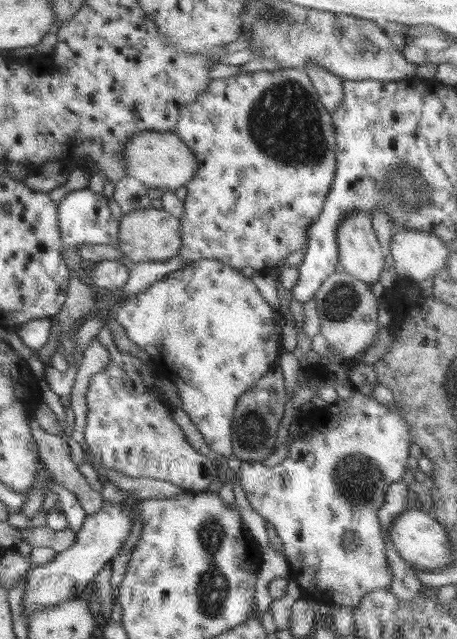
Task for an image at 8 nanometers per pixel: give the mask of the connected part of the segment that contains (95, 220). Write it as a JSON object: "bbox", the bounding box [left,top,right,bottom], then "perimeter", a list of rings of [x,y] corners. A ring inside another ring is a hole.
{"bbox":[57,187,120,278],"perimeter":[[[88,187],[66,194],[65,198],[57,206],[58,227],[61,235],[61,256],[65,266],[67,266],[67,270],[70,272],[70,276],[78,278],[77,274],[84,273],[85,269],[83,258],[77,255],[77,248],[82,244],[104,244],[117,248],[120,223],[111,215],[105,195],[91,191]]]}

